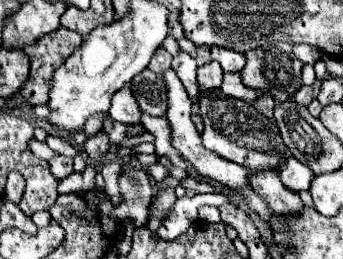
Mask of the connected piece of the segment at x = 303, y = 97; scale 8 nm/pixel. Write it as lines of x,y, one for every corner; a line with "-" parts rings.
316,81
316,83
310,85
310,87
300,87
300,91
296,93
294,101
296,101
298,105
310,105
310,103
316,99
318,91
320,91
320,81

